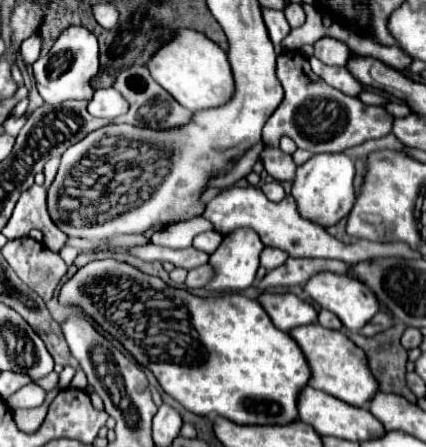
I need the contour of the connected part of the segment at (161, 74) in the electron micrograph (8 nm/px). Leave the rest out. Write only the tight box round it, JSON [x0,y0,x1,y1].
[146,29,234,111]

